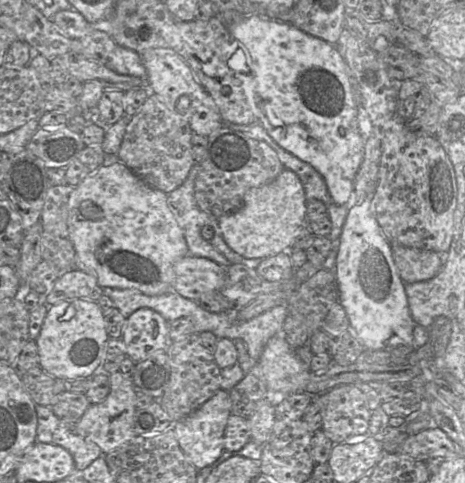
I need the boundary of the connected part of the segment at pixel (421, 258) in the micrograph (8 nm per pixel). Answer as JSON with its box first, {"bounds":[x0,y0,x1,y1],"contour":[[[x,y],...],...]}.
{"bounds":[392,245,443,283],"contour":[[[392,245],[392,254],[404,283],[429,280],[443,264],[443,254],[430,250]]]}

